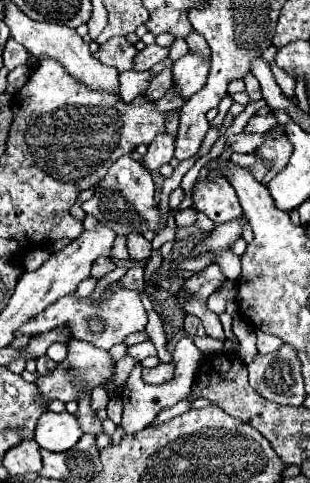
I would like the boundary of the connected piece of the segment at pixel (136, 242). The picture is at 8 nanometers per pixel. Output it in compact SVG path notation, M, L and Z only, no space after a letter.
M139 233L127 235L127 249L129 249L129 259L133 261L143 261L149 259L151 255L151 243Z

